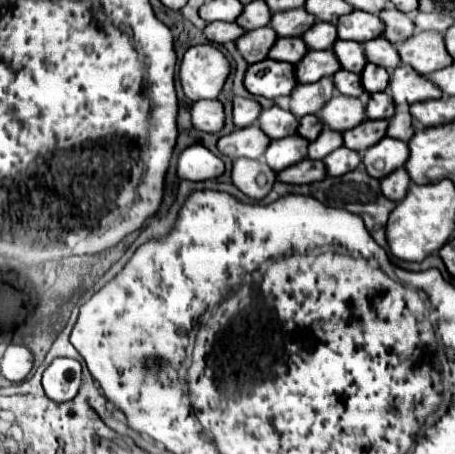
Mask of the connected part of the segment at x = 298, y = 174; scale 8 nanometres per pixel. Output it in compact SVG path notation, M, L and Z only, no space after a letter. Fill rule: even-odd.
M302 159L302 163L296 163L282 173L278 173L278 181L286 183L314 183L322 181L326 177L326 165L322 161Z

